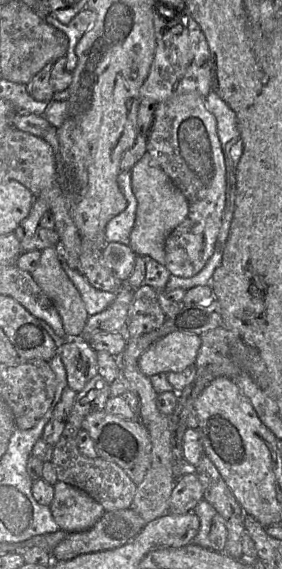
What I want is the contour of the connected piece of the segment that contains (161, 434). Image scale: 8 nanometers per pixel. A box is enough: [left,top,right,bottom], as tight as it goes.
[131,414,176,523]

